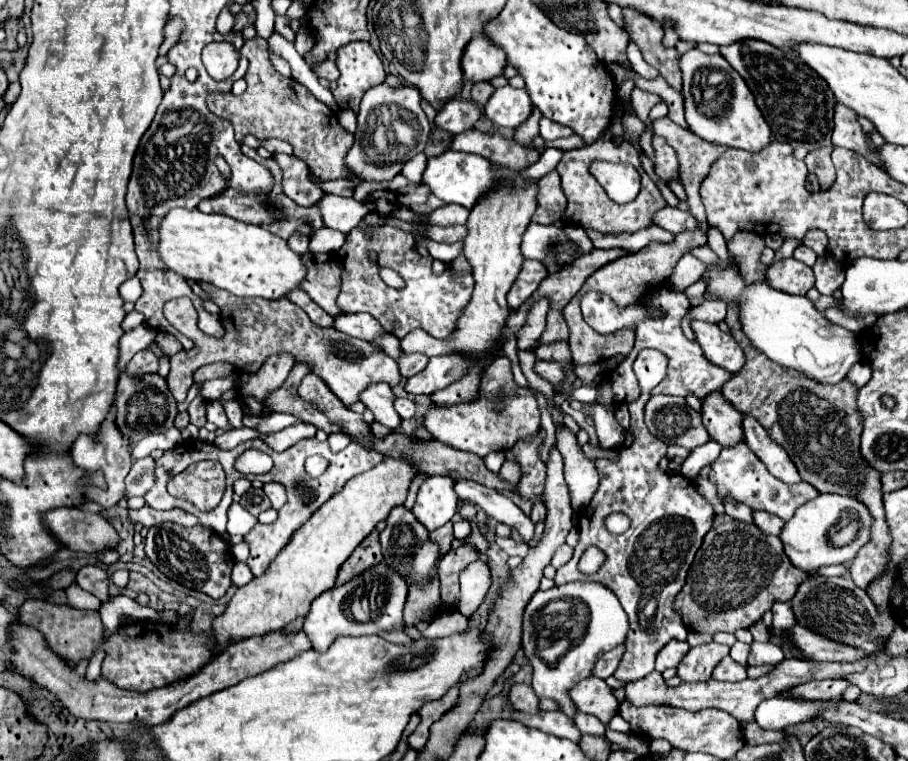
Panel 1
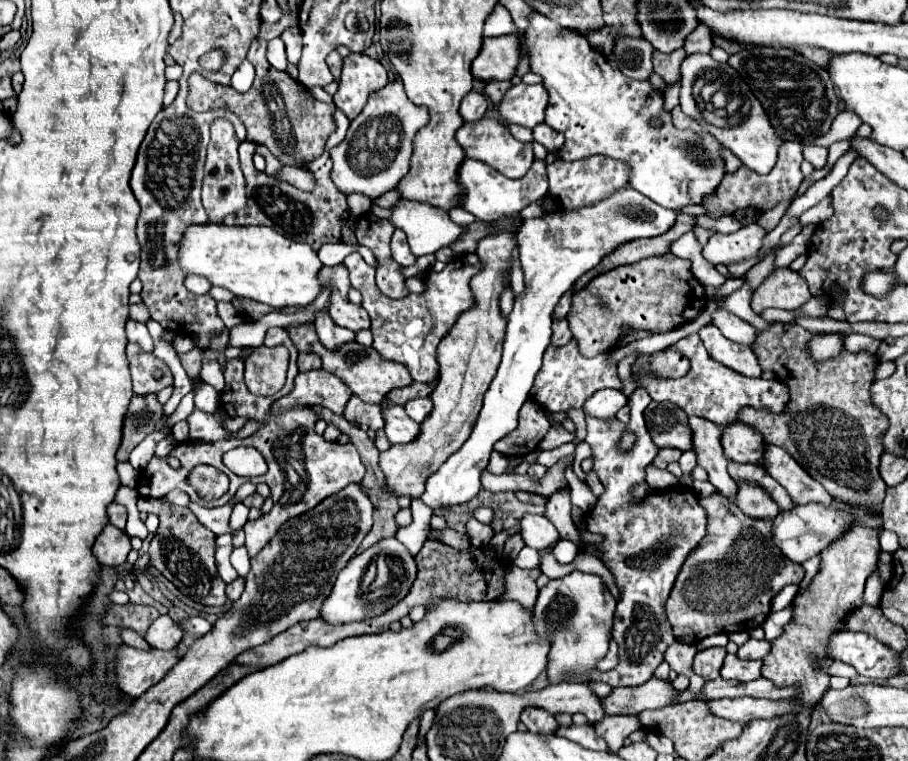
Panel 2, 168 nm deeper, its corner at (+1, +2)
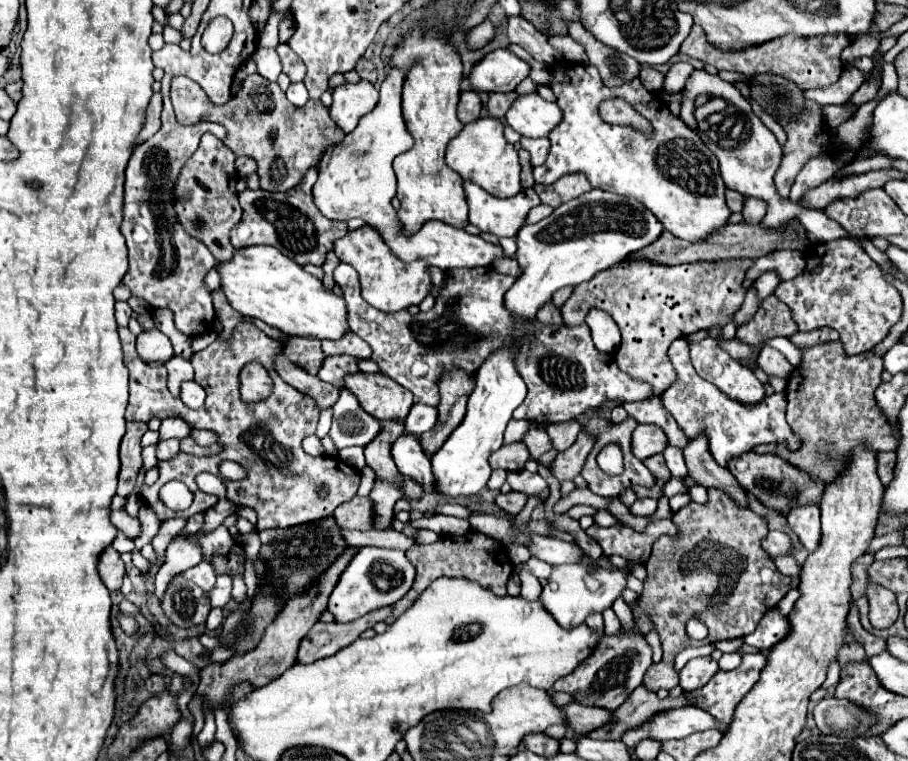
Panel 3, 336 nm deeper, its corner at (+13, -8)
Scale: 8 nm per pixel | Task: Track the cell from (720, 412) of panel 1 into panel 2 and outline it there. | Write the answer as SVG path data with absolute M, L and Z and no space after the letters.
M729 424L723 428L721 438L727 460L735 460L741 464L759 464L763 466L763 436L749 428L747 424Z

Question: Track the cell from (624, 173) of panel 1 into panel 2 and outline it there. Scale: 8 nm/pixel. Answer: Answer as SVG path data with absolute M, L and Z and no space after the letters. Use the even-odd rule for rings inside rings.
M533 12L531 18L529 18L529 28L527 28L527 32L525 32L525 44L523 44L523 54L529 56L529 60L531 60L531 70L533 70L535 74L543 76L543 84L545 84L545 88L549 90L549 106L547 106L547 112L545 112L545 124L551 126L551 128L555 128L555 130L559 130L559 132L565 136L565 144L563 144L563 148L559 150L557 158L573 162L573 160L587 158L587 156L593 156L593 154L605 154L605 156L609 156L609 158L613 158L613 160L621 160L621 162L625 162L625 164L631 168L631 172L629 172L629 186L631 186L631 188L635 188L637 192L645 194L647 198L651 198L651 200L657 202L659 206L669 208L669 210L675 210L675 212L679 212L681 208L691 206L691 204L703 204L707 198L715 196L715 188L719 186L719 182L721 182L723 176L725 176L725 160L723 160L723 156L721 156L723 146L721 146L715 138L711 138L711 136L707 136L707 134L697 134L697 132L691 132L691 130L677 130L677 128L673 126L673 122L671 122L671 112L667 112L667 110L663 108L663 92L655 90L649 80L633 80L633 78L623 76L617 68L613 68L613 66L609 64L609 60L607 60L601 52L597 52L595 48L591 48L589 42L587 42L579 32L563 30L563 28L559 28L553 20L547 20L547 18L545 18L543 14L539 14L539 12ZM653 116L657 116L657 118L663 120L663 126L661 126L661 128L653 128L653 126L649 124L649 120L651 120Z

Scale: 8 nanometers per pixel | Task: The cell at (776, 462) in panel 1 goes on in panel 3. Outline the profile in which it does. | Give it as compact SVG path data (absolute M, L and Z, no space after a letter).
M805 504L795 506L785 514L791 530L799 536L801 544L811 552L819 544L819 506L817 504Z

